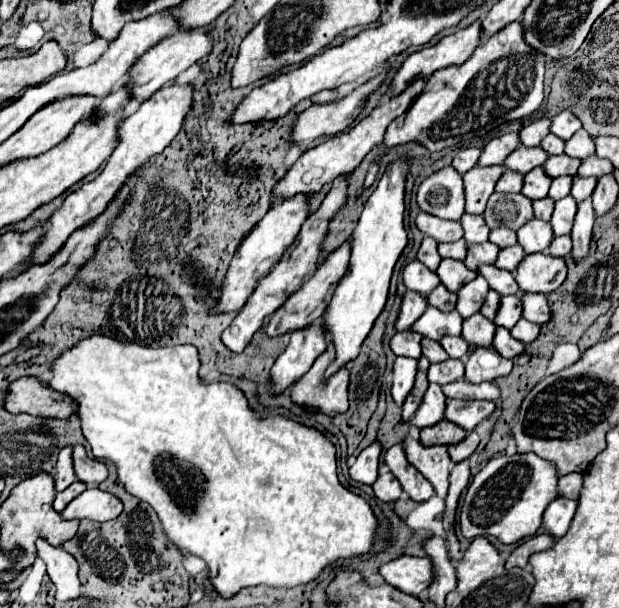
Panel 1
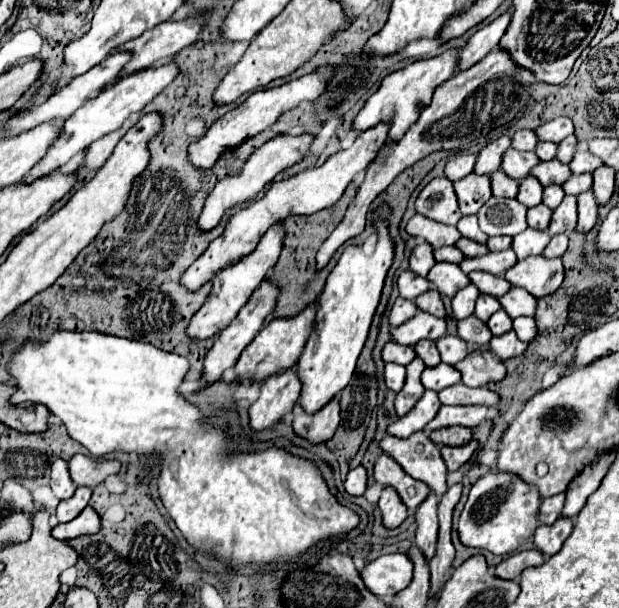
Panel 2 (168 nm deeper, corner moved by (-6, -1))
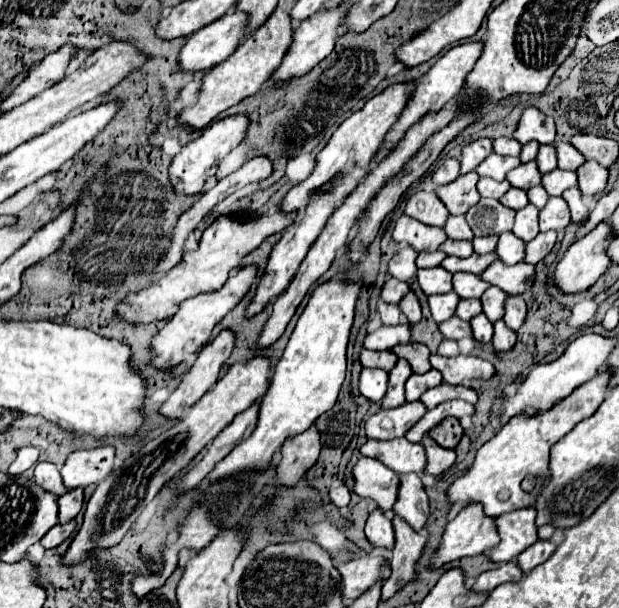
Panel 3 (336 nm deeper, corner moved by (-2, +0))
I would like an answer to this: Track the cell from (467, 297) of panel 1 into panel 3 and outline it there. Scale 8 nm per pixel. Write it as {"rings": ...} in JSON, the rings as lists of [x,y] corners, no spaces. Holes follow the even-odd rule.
{"rings":[[[448,292],[448,294],[428,296],[428,302],[430,302],[432,318],[436,322],[444,322],[444,320],[448,320],[448,318],[452,318],[456,314],[456,304],[460,302],[460,298],[454,292]]]}

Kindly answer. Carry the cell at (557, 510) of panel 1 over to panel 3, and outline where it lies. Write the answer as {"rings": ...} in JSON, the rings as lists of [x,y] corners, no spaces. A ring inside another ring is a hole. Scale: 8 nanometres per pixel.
{"rings":[[[538,540],[536,544],[532,544],[532,548],[526,548],[524,552],[520,552],[518,564],[524,572],[530,572],[538,564],[546,562],[554,554],[554,550],[556,550],[556,544],[552,540]]]}

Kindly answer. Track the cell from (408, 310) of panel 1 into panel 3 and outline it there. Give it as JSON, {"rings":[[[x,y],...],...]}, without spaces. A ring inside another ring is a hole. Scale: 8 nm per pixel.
{"rings":[[[380,302],[380,304],[378,304],[378,314],[380,314],[380,318],[382,318],[382,324],[386,324],[386,326],[394,326],[394,324],[400,324],[400,322],[402,322],[400,308],[394,306],[394,304],[384,304],[384,302]]]}

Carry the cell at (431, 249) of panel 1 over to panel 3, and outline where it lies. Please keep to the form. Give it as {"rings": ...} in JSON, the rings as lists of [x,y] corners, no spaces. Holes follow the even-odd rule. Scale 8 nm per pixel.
{"rings":[[[408,244],[402,246],[398,250],[398,254],[388,264],[390,276],[394,276],[398,280],[404,280],[404,282],[408,282],[410,278],[414,278],[416,272],[418,272],[418,268],[416,268],[416,256],[418,256],[418,252],[414,248],[410,248]]]}

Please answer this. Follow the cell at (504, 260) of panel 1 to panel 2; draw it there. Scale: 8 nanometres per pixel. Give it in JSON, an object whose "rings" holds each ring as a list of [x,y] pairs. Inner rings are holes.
{"rings":[[[512,249],[506,251],[498,251],[498,253],[486,253],[482,257],[464,257],[458,265],[464,273],[472,273],[472,271],[486,271],[492,275],[502,275],[504,269],[510,269],[516,263],[516,255],[512,253]]]}

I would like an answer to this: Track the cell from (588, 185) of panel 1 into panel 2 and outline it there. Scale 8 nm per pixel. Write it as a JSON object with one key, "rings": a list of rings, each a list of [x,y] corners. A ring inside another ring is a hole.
{"rings":[[[582,173],[582,175],[572,175],[568,181],[562,183],[562,189],[566,195],[578,195],[584,191],[592,189],[592,175],[590,173]]]}

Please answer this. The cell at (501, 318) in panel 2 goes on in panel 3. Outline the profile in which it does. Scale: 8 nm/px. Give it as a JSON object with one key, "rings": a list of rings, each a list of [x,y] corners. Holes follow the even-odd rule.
{"rings":[[[478,314],[478,316],[474,316],[472,320],[470,320],[470,324],[472,324],[472,332],[474,332],[474,338],[478,340],[478,342],[490,342],[492,340],[492,328],[494,328],[494,324],[484,316],[484,314]]]}

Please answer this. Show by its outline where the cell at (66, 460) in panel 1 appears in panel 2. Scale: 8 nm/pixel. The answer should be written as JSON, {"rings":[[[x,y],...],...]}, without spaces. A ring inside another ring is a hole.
{"rings":[[[62,459],[50,461],[50,489],[58,499],[68,499],[76,491],[76,485],[72,485],[72,479],[68,477],[68,465]]]}

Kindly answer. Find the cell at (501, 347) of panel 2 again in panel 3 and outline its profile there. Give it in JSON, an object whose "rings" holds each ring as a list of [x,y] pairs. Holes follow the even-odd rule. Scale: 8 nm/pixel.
{"rings":[[[504,320],[494,322],[494,338],[492,338],[492,344],[494,344],[494,350],[496,352],[508,352],[516,344],[516,332],[512,332],[504,324]]]}

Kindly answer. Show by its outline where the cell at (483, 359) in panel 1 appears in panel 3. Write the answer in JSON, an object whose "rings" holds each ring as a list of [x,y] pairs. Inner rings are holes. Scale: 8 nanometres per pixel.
{"rings":[[[438,354],[430,356],[432,368],[442,372],[444,382],[448,384],[468,384],[474,378],[480,380],[490,380],[496,370],[490,362],[476,358],[476,356],[454,356],[454,358],[444,358]]]}

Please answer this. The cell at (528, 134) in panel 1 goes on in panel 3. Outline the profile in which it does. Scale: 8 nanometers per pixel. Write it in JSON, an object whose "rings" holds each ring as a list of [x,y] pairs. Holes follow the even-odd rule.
{"rings":[[[496,138],[494,140],[494,152],[502,156],[520,156],[522,144],[516,142],[516,138]]]}

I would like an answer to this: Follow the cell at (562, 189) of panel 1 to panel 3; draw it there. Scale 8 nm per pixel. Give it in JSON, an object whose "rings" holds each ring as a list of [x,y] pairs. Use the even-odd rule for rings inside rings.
{"rings":[[[534,186],[528,190],[528,200],[536,206],[536,208],[544,208],[544,204],[548,202],[548,192],[542,186]]]}

